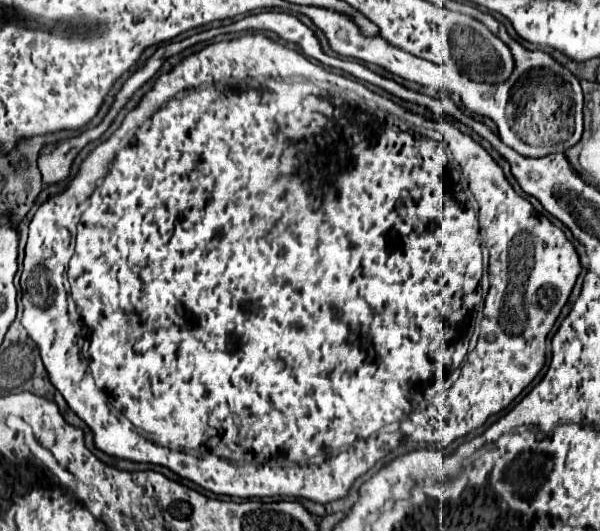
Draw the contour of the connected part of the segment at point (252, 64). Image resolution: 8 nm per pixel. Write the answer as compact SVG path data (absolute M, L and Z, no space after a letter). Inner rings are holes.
M246 34L246 36L240 36L240 38L234 38L234 40L228 40L228 42L216 42L216 44L210 44L210 46L206 46L206 48L204 48L204 50L200 50L200 52L196 52L196 54L192 54L192 56L188 56L188 58L184 58L184 60L182 60L182 62L180 62L180 64L178 64L178 66L176 66L176 68L172 68L172 72L168 72L168 74L162 74L162 76L160 76L160 78L158 78L158 80L156 80L156 84L154 84L154 88L152 88L152 90L150 90L150 92L148 92L148 94L146 94L146 96L144 96L144 98L142 98L142 102L140 102L140 104L138 104L138 108L134 108L134 110L132 110L132 112L130 112L130 114L128 114L128 116L126 116L126 118L124 118L124 122L122 122L122 126L120 126L120 128L118 128L118 130L116 130L116 132L114 132L114 134L112 134L112 136L110 136L110 140L106 140L106 142L104 142L104 144L102 144L102 146L104 146L104 148L106 148L106 152L116 152L116 158L114 158L114 162L112 162L112 166L110 166L110 170L108 170L108 174L106 174L106 178L104 178L104 182L102 182L102 184L100 184L100 186L98 186L98 188L96 188L96 190L94 190L94 194L92 194L92 154L88 154L88 158L86 158L86 160L84 160L84 162L82 162L82 166L80 166L80 172L78 172L78 176L76 176L76 178L74 178L74 180L72 180L72 182L70 182L70 186L68 186L68 190L66 190L66 192L62 192L62 194L58 194L58 196L54 196L54 198L50 198L50 200L48 200L48 202L44 202L44 204L42 204L42 206L40 206L40 208L38 208L38 212L36 212L36 214L34 214L34 218L32 218L32 222L30 222L30 236L28 236L28 244L26 244L26 256L24 256L24 270L22 270L22 278L20 278L20 286L22 286L22 304L24 304L24 316L22 316L22 326L24 326L24 328L26 328L26 332L28 332L28 336L30 336L30 338L32 338L32 340L34 340L34 342L36 342L36 346L38 346L38 350L40 350L40 356L42 356L42 362L44 362L44 366L46 366L46 370L48 370L48 376L50 376L50 382L52 382L52 384L54 384L54 386L56 386L56 388L58 388L58 392L60 392L60 394L62 394L62 396L64 396L64 400L66 400L66 402L68 402L68 406L70 406L70 408L72 408L72 410L74 410L74 414L76 414L76 416L78 416L78 418L80 418L80 420L82 420L82 422L86 422L86 424L88 424L88 426L90 426L90 430L92 430L92 432L94 432L94 442L96 442L96 446L98 446L98 448L100 448L100 450L102 450L102 452L106 452L106 454L110 454L110 456L116 456L116 458L126 458L126 460L132 460L132 462L146 462L146 464L160 464L160 466L166 466L166 468L170 468L170 470L172 470L172 472L176 472L176 474L178 474L178 476L182 476L182 478L188 478L188 480L192 480L192 482L196 482L196 484L198 484L198 486L202 486L202 488L204 488L204 490L210 490L210 492L214 492L214 494L222 494L222 496L234 496L234 498L270 498L270 496L286 496L286 498L290 498L290 496L292 496L292 498L308 498L308 500L314 500L314 502L322 502L322 504L326 504L326 502L332 502L332 500L338 500L338 498L344 498L344 496L346 496L346 492L348 492L348 488L350 488L350 486L352 486L352 482L354 482L354 480L356 480L356 478L358 478L358 476L362 476L362 474L364 474L364 472L368 472L368 470L370 470L370 468L372 468L372 466L374 466L374 464L376 464L376 462L378 462L378 460L380 460L380 458L384 458L384 456L386 456L386 454L388 454L388 450L392 450L392 448L397 448L397 447L398 447L398 446L400 446L400 445L401 445L401 444L402 444L402 443L403 443L403 442L404 442L404 439L405 439L405 443L406 443L406 442L409 442L409 441L411 441L411 440L414 440L414 442L428 442L428 444L432 444L432 446L438 446L438 448L446 448L446 446L448 446L448 444L450 444L450 442L454 442L454 440L456 440L456 438L462 438L462 436L466 436L466 434L468 434L468 432L470 432L470 430L474 430L474 428L480 428L480 426L482 426L482 424L484 424L484 422L486 422L486 418L488 418L488 416L490 416L490 414L496 414L496 412L500 412L500 410L502 410L502 408L506 408L506 406L508 406L508 404L510 404L510 402L512 402L512 400L514 400L514 398L516 398L516 396L518 396L518 394L520 394L520 392L522 392L522 390L524 390L524 388L526 388L526 386L528 386L528 384L530 384L530 382L532 382L532 380L534 380L534 378L536 378L536 374L538 374L538 372L540 372L540 368L542 368L542 364L544 364L544 354L546 354L546 336L548 336L548 332L550 332L550 330L552 330L552 326L554 326L554 322L556 322L556 318L558 318L558 314L560 314L560 310L562 310L562 306L564 306L564 304L566 304L566 300L568 300L568 296L570 296L570 292L572 292L572 288L574 288L574 282L576 282L576 278L578 278L578 274L580 274L580 270L582 270L582 266L580 266L580 260L578 260L578 254L576 254L576 250L574 250L574 246L572 246L572 242L570 242L570 240L568 240L568 238L566 238L566 234L564 234L564 232L562 232L562 230L560 230L560 228L558 228L558 226L554 226L554 224L552 224L552 222L550 222L550 220L548 220L548 218L546 218L546 216L542 216L542 214L538 214L538 212L536 212L536 210L534 210L534 206L532 206L532 204L530 204L530 202L528 202L528 200L526 200L526 198L522 198L522 196L518 196L518 194L516 194L516 192L514 192L514 190L512 190L512 186L510 186L510 184L508 184L508 180L506 180L506 176L504 176L504 172L502 172L502 168L500 168L500 166L498 166L498 164L496 164L496 162L494 162L494 160L492 160L492 156L490 156L490 154L488 154L488 152L486 152L486 150L484 150L484 148L482 148L482 146L480 146L480 144L476 144L476 142L474 142L474 140L472 140L472 138L470 138L470 136L464 136L464 134L460 134L460 130L456 130L456 128L452 128L452 126L448 126L448 128L446 128L446 130L444 130L444 124L438 124L438 128L436 128L436 124L434 124L434 122L426 122L426 120L422 120L422 118L416 118L416 116L410 116L410 114L406 114L406 112L402 112L402 110L400 110L400 108L398 108L398 107L400 107L400 106L399 106L399 105L397 105L397 104L395 104L395 103L394 103L394 102L390 102L390 100L386 100L386 98L385 98L385 97L383 97L383 96L381 96L381 95L379 95L379 94L377 94L377 93L375 93L375 92L373 92L373 91L371 91L371 90L368 90L368 88L367 88L367 87L366 87L366 86L365 86L365 85L364 85L364 83L363 83L363 82L361 82L361 81L359 81L359 80L357 80L357 79L355 79L355 78L351 78L351 77L348 77L348 76L345 76L345 75L342 75L342 74L338 74L338 73L335 73L335 72L332 72L332 71L330 71L330 70L329 70L329 69L327 69L327 68L324 68L324 66L320 66L320 65L318 65L318 64L316 64L316 63L314 63L314 62L313 62L313 61L310 61L310 60L308 60L308 58L304 58L304 56L302 56L302 54L298 54L298 52L296 52L296 50L290 50L290 48L286 48L286 46L282 46L282 44L276 44L276 42L272 42L272 40L270 40L270 38L266 38L266 36L264 36L264 34ZM130 122L136 122L136 130L132 130L132 128L130 128ZM138 130L140 130L140 134L132 134L132 138L128 138L128 146L124 146L124 150L120 150L120 148L122 148L122 140L124 140L124 138L126 138L126 136L128 136L128 134L130 134L130 132L138 132ZM468 186L470 186L470 190L472 190L472 194L474 194L474 198L476 198L476 202L478 202L478 206L480 206L480 226L478 226L478 218L476 218L476 214L472 214L472 206L470 206L470 202L468 202L468 198L466 198L466 188L468 188ZM480 230L484 230L484 242L486 242L486 248L488 248L488 252L490 252L490 290L488 290L488 294L486 294L486 297L485 297L485 298L484 298L484 302L483 302L483 314L482 314L482 319L481 319L481 322L480 322L480 336L478 336L478 344L476 344L476 346L474 346L474 350L470 350L470 352L468 352L468 342L470 342L470 336L472 336L472 332L474 332L474 324L472 324L472 322L474 322L474 312L476 312L476 306L478 306L478 304L480 304L480 300L482 300L482 290L480 290L480 280L482 280L482 270L484 270L484 268L482 268L482 250L480 250L480 246L482 246L482 238L480 238ZM514 264L522 264L522 268L520 268L520 270L512 270L512 268L514 268ZM70 294L72 294L72 298L74 298L74 302L76 302L76 308L78 308L78 314L80 314L80 318L78 318L78 314L76 314L76 312L74 312L74 306L72 306L72 298L70 298ZM80 320L82 320L82 338L84 338L84 344L82 344L82 348L80 348L80 346L78 346L78 344L80 344L80 342L78 342L78 336L80 336ZM466 352L468 352L468 362L466 362L466 364L464 364L464 366L462 366L462 369L461 369L461 368L459 368L459 369L457 369L457 370L456 370L456 368L458 368L458 366L460 366L460 362L462 362L462 360L464 360L464 356L466 356Z

